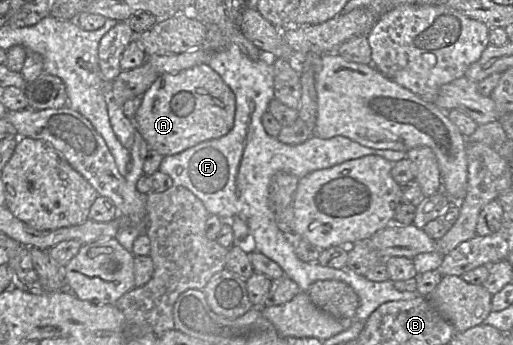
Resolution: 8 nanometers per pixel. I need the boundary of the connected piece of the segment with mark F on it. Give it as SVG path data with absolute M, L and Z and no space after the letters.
M206 25L207 43L197 49L212 51L207 65L221 76L235 95L234 125L230 132L221 138L202 142L179 154L164 156L159 171L170 176L174 185L189 189L203 202L210 215L216 215L224 221L234 217L241 218L250 230L252 247L276 262L285 274L297 283L301 291L307 292L311 284L319 280L338 280L351 286L360 299L355 316L360 322L365 322L384 303L418 297L416 291L397 290L391 280L374 282L347 268L335 269L322 266L318 261L300 260L295 254L294 238L278 227L269 208L269 185L272 177L278 172L285 172L301 179L311 172L369 155L377 155L395 163L405 159L406 152L368 148L344 136L321 139L312 135L298 145L287 145L278 138L269 136L263 127L262 116L275 98L272 59L249 59L214 25Z

